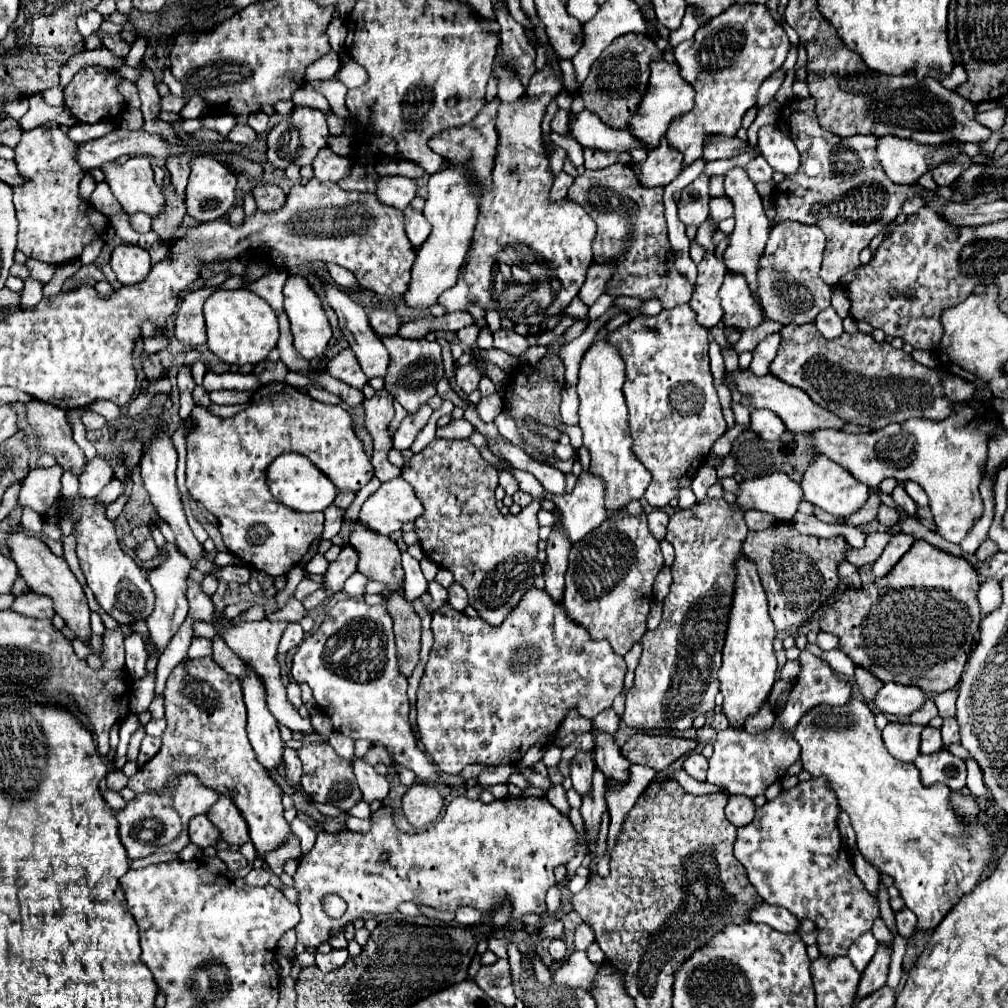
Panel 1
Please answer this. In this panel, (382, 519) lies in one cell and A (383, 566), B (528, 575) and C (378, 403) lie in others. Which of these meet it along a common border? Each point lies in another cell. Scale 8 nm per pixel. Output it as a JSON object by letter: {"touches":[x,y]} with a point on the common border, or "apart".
{"A":{"touches":[371,528]},"B":{"touches":[415,494]},"C":{"touches":[391,479]}}

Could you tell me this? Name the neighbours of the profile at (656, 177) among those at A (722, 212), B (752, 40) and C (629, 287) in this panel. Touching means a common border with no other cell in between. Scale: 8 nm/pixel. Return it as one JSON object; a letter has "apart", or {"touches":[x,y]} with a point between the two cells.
{"A":"apart","B":{"touches":[676,150]},"C":{"touches":[642,184]}}

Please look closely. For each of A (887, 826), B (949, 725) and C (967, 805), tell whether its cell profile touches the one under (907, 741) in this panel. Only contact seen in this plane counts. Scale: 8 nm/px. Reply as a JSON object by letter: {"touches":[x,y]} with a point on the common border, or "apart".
{"A":{"touches":[891,753]},"B":"apart","C":"apart"}

